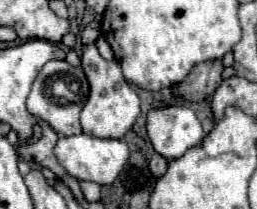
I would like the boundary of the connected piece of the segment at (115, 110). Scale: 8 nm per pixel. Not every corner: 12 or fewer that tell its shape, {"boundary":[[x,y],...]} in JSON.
{"boundary":[[83,47],[89,99],[81,127],[123,139],[137,121],[139,95],[117,61]]}

